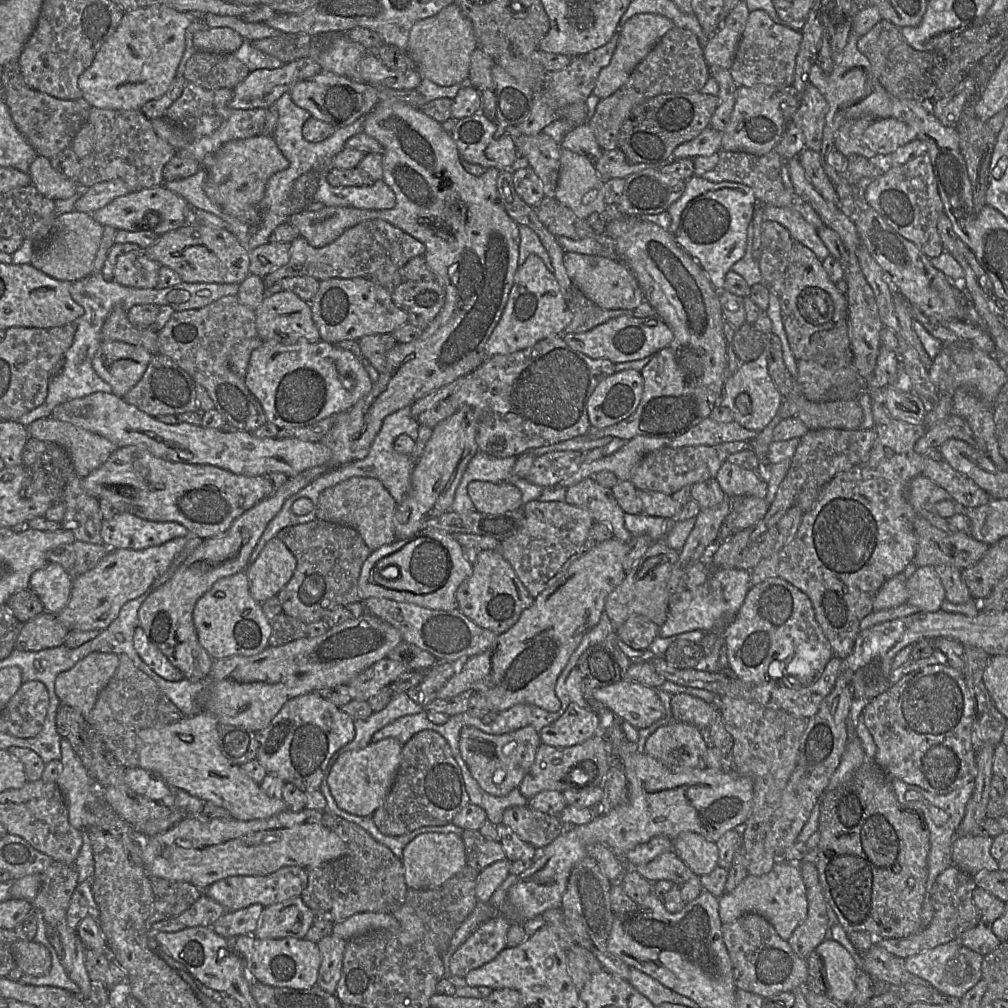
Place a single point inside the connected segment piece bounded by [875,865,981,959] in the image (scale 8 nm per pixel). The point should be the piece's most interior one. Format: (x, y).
(952, 894)

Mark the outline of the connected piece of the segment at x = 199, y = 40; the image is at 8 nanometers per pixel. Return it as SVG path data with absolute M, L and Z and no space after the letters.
M216 27L196 32L192 41L197 51L234 53L244 38L230 28Z

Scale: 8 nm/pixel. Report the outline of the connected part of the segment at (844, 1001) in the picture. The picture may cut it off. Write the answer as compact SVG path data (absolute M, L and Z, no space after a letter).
M825 939L815 952L821 957L826 978L830 986L830 997L845 1006L851 1003L855 993L855 971L857 963L838 942Z

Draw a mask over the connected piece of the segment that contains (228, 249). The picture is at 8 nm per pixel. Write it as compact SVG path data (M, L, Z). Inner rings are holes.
M184 225L161 235L154 245L145 250L145 253L151 260L174 270L186 283L241 284L250 274L250 252L227 228Z

